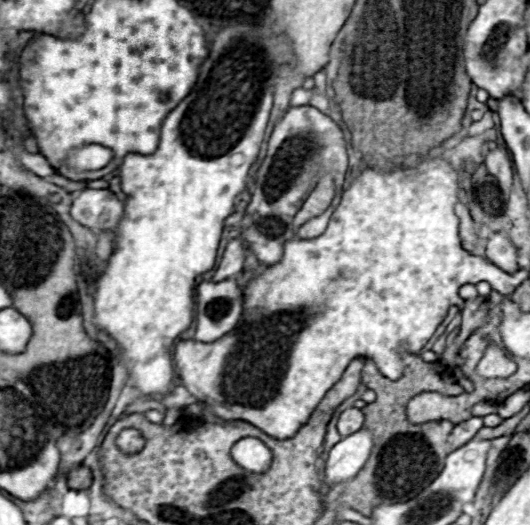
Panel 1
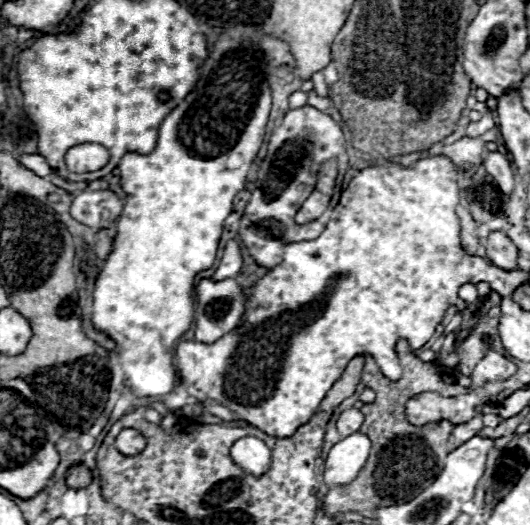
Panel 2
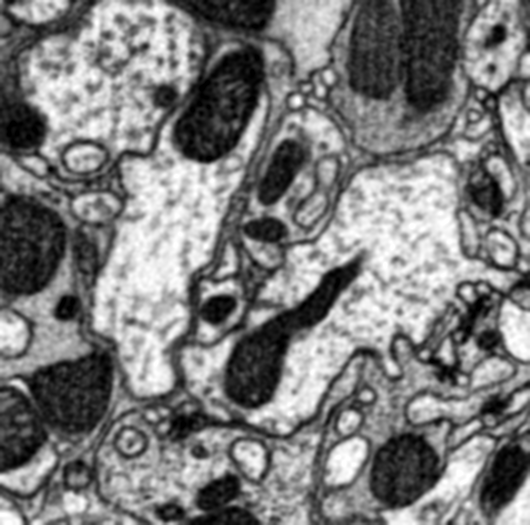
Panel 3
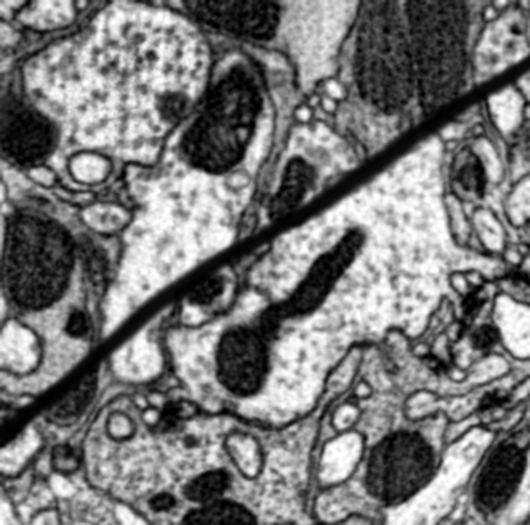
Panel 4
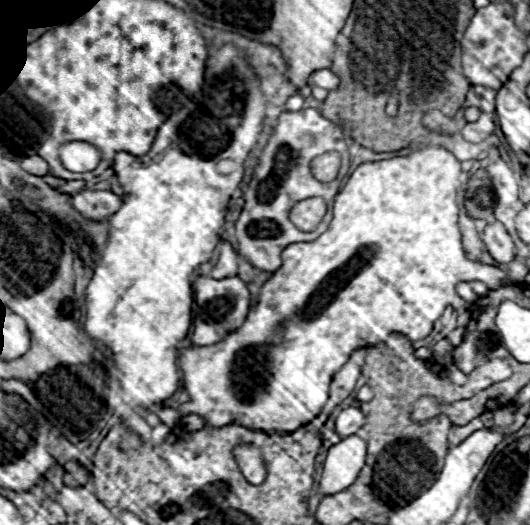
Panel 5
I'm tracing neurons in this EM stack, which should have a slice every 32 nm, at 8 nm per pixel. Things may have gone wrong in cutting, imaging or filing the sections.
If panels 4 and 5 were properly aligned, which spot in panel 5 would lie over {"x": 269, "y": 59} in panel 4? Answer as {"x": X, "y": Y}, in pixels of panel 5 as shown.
{"x": 264, "y": 51}

